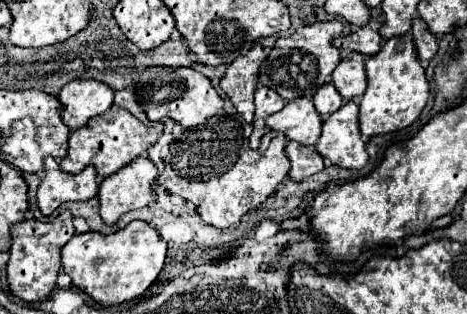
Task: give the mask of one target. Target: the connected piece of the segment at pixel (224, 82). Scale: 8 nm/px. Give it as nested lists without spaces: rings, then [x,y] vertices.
[[[254,43],[252,49],[246,55],[236,57],[228,69],[226,75],[220,79],[222,91],[228,95],[236,111],[250,123],[254,117],[254,91],[258,83],[258,69],[262,61],[266,59],[266,53],[260,43]]]

